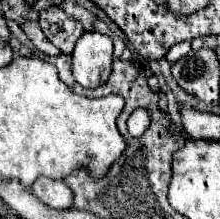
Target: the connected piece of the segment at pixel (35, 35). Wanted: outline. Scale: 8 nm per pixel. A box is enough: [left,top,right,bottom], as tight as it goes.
[21,21,61,57]

